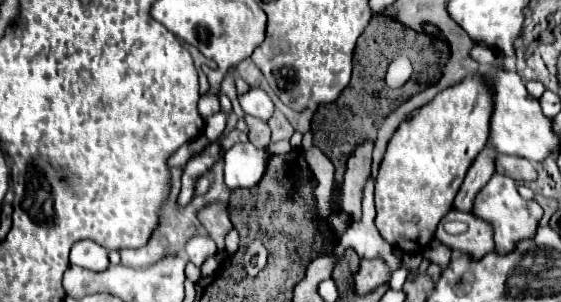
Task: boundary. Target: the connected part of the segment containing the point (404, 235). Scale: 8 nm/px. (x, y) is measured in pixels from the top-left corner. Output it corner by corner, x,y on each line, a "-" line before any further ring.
475,75
473,79
465,79
455,87
443,89
441,93
435,95
433,101
415,109
397,127
387,145
375,181
375,207
377,207
375,227
393,249
403,253
419,253
433,241
433,233
439,221
451,211
453,199
459,191
459,185
463,183
467,169
471,167
471,161
483,151
487,143
491,111
493,111
491,93
485,87
483,79

